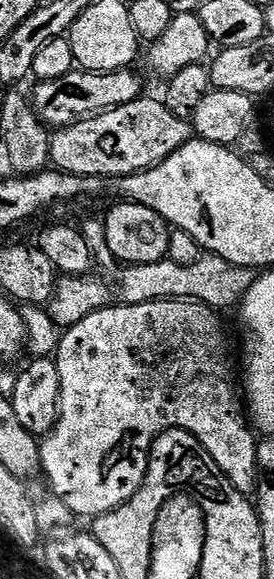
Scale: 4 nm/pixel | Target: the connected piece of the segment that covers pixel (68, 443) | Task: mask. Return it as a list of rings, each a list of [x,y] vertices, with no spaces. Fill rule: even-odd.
[[[156,299],[150,303],[130,303],[128,305],[110,305],[93,311],[83,321],[68,328],[61,336],[61,343],[55,352],[55,362],[59,373],[59,395],[57,397],[57,420],[53,428],[40,440],[41,471],[47,480],[50,491],[58,495],[74,516],[89,515],[96,517],[121,507],[145,483],[147,470],[147,452],[152,448],[153,440],[164,431],[186,431],[199,441],[210,463],[223,476],[228,486],[236,491],[249,493],[254,490],[257,473],[257,445],[254,432],[247,422],[239,391],[233,388],[233,371],[229,368],[229,351],[225,348],[225,331],[221,328],[221,319],[216,310],[196,299]]]

